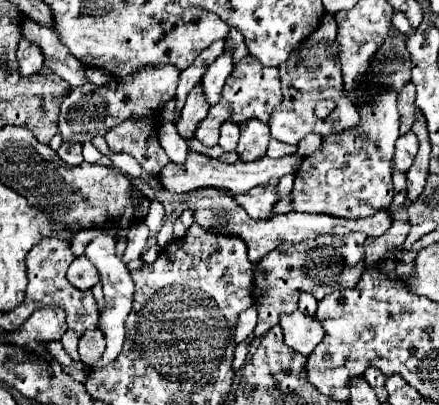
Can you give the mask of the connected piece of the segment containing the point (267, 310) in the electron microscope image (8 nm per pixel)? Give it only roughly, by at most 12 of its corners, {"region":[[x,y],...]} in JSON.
{"region":[[282,243],[254,269],[258,325],[296,311],[302,291],[324,299],[354,287],[364,263],[346,267],[338,247]]}

